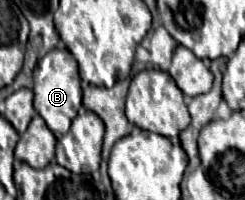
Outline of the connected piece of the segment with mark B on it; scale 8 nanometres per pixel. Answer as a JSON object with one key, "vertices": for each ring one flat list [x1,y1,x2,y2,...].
{"vertices":[[53,48,39,60,33,72,33,94,35,94,35,110,47,122,49,130,57,138,61,138,69,130,71,120,77,116,77,110,81,108,81,78,77,72,77,62,69,50]]}

